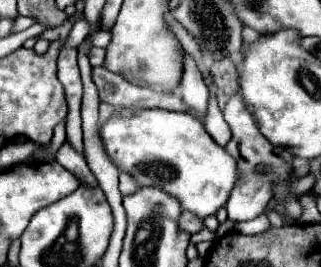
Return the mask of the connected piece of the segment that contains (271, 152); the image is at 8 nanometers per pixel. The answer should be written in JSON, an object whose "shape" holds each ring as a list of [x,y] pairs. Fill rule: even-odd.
{"shape":[[[235,93],[227,101],[227,105],[223,109],[223,117],[225,117],[227,125],[231,127],[231,141],[225,145],[225,149],[237,161],[237,169],[239,169],[239,181],[233,187],[233,199],[229,197],[229,201],[227,201],[229,219],[233,219],[233,221],[255,219],[259,213],[265,211],[265,205],[273,197],[275,183],[285,181],[289,177],[291,169],[295,167],[295,155],[285,147],[271,145],[261,135],[255,119],[247,111],[247,105],[245,105],[241,93]],[[259,167],[265,167],[265,171],[259,171]]]}

